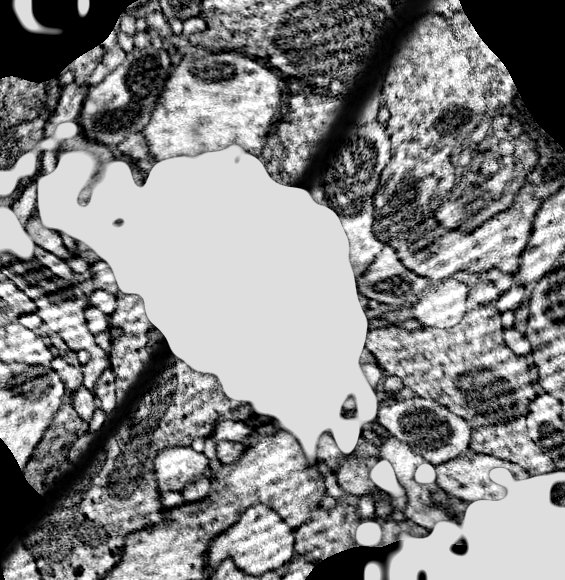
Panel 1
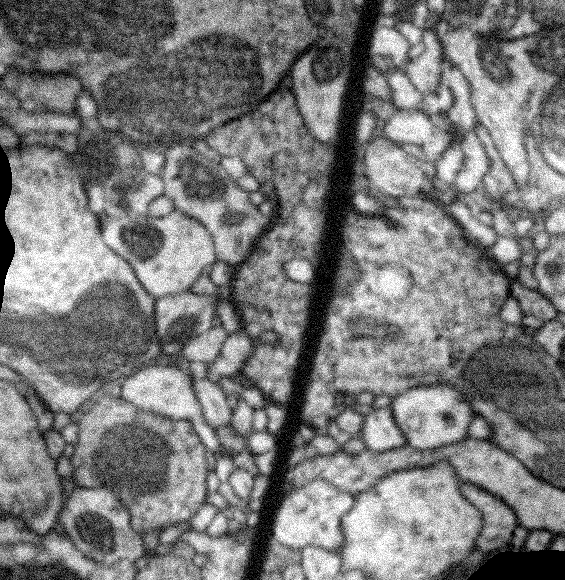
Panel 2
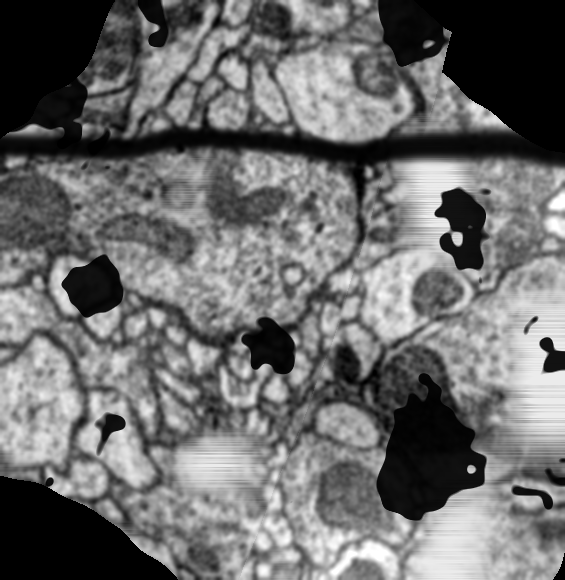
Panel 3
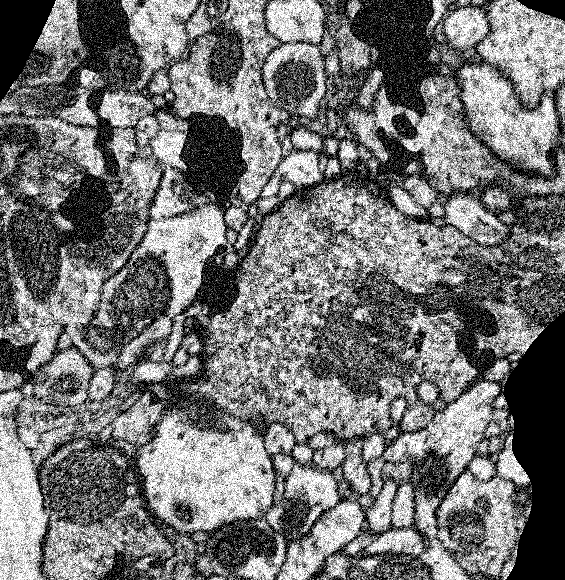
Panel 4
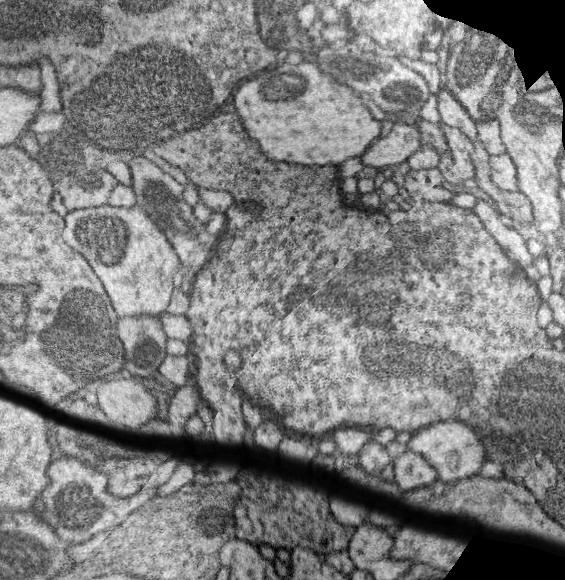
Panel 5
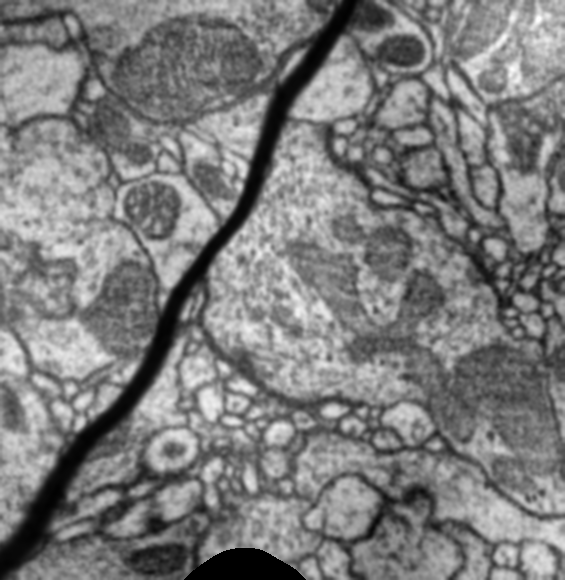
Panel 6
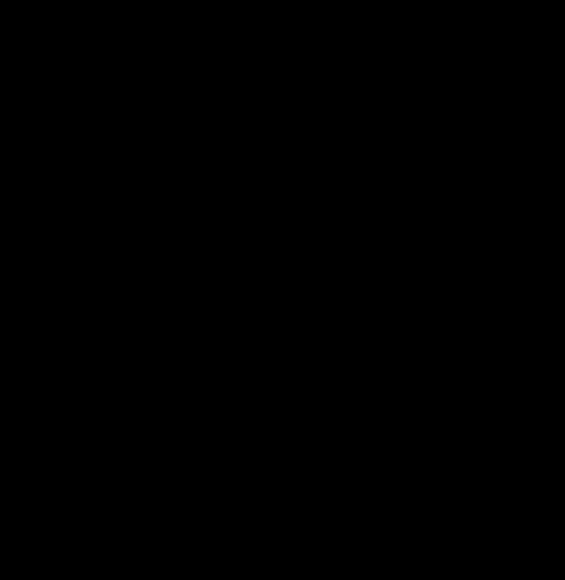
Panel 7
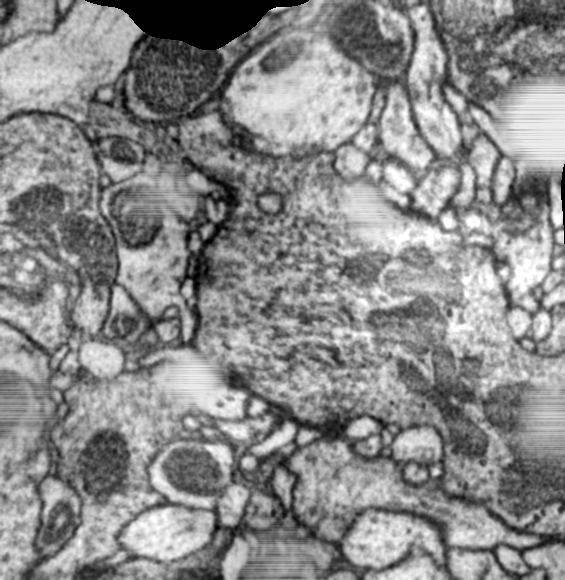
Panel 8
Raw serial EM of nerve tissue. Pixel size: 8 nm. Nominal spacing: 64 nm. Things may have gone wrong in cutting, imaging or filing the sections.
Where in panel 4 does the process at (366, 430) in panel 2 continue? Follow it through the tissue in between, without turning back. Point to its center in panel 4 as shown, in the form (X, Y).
(494, 200)

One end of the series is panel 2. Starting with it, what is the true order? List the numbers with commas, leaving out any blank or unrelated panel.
2, 3, 5, 6, 1, 8, 4

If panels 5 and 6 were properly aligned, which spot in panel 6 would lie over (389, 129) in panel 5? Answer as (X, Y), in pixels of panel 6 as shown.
(390, 90)

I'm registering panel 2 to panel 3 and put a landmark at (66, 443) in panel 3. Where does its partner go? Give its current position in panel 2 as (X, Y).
(352, 550)

